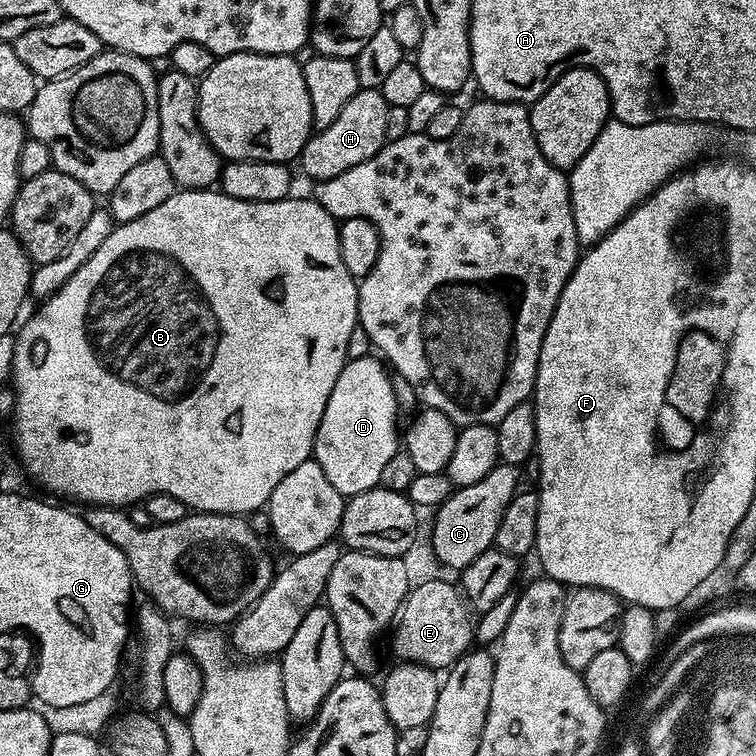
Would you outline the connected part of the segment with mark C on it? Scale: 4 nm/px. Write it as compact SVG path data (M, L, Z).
M499 463L482 478L482 482L474 482L474 486L456 488L435 509L432 520L432 552L440 564L448 568L463 570L478 558L485 550L493 547L498 534L498 526L502 522L502 514L506 514L506 506L516 493L521 491L520 484L521 469L514 464Z

